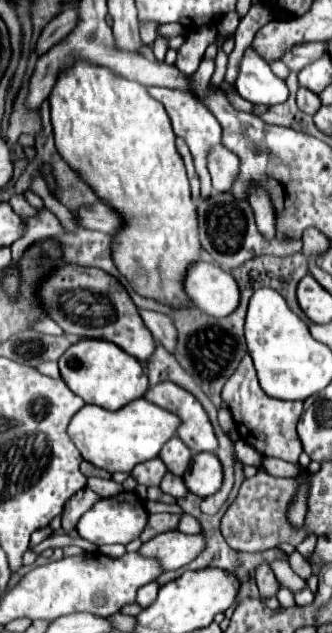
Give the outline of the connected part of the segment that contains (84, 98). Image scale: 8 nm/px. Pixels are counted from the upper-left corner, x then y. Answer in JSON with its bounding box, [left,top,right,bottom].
[48,59,200,307]

